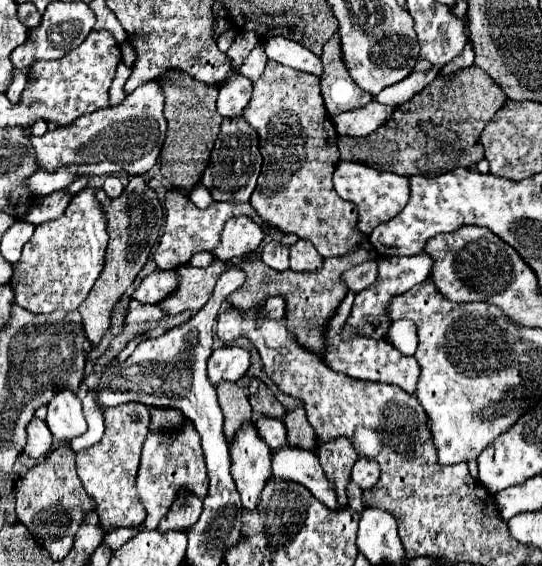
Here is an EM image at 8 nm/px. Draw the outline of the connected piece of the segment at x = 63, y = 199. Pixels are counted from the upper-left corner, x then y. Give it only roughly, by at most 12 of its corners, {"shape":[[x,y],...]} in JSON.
{"shape":[[55,191],[33,205],[29,223],[59,219],[75,195]]}

